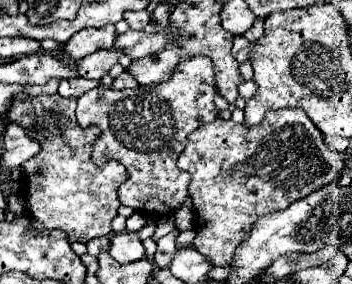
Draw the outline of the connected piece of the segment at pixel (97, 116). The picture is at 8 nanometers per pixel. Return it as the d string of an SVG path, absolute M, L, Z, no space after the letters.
M195 56L179 64L179 70L171 76L171 80L157 84L157 86L139 86L135 90L89 90L77 100L77 122L81 128L97 126L101 130L99 138L93 142L93 164L103 168L103 160L117 160L127 170L127 180L121 184L119 200L121 204L137 210L139 214L147 216L171 216L171 210L179 210L183 200L189 196L189 182L191 176L177 168L177 156L187 146L187 136L219 116L215 110L213 98L215 92L215 74L211 60L207 56Z

